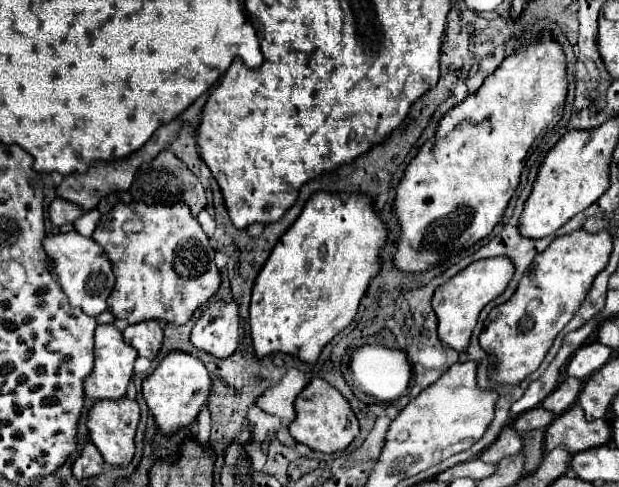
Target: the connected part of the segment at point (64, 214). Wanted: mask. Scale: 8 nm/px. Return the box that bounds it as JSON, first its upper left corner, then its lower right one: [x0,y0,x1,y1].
[49,198,85,226]

